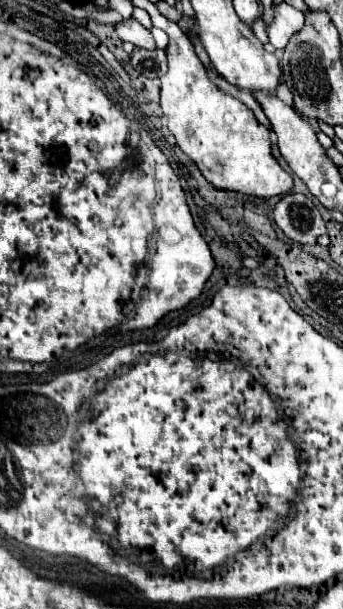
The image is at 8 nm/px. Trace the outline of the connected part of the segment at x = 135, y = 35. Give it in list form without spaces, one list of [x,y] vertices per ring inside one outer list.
[[[134,18],[116,22],[116,24],[114,24],[114,32],[118,34],[118,38],[120,38],[122,42],[132,42],[134,46],[146,48],[146,50],[156,48],[156,46],[154,46],[154,40],[152,40],[152,36],[150,36],[150,32],[148,32],[138,20],[134,20]]]

